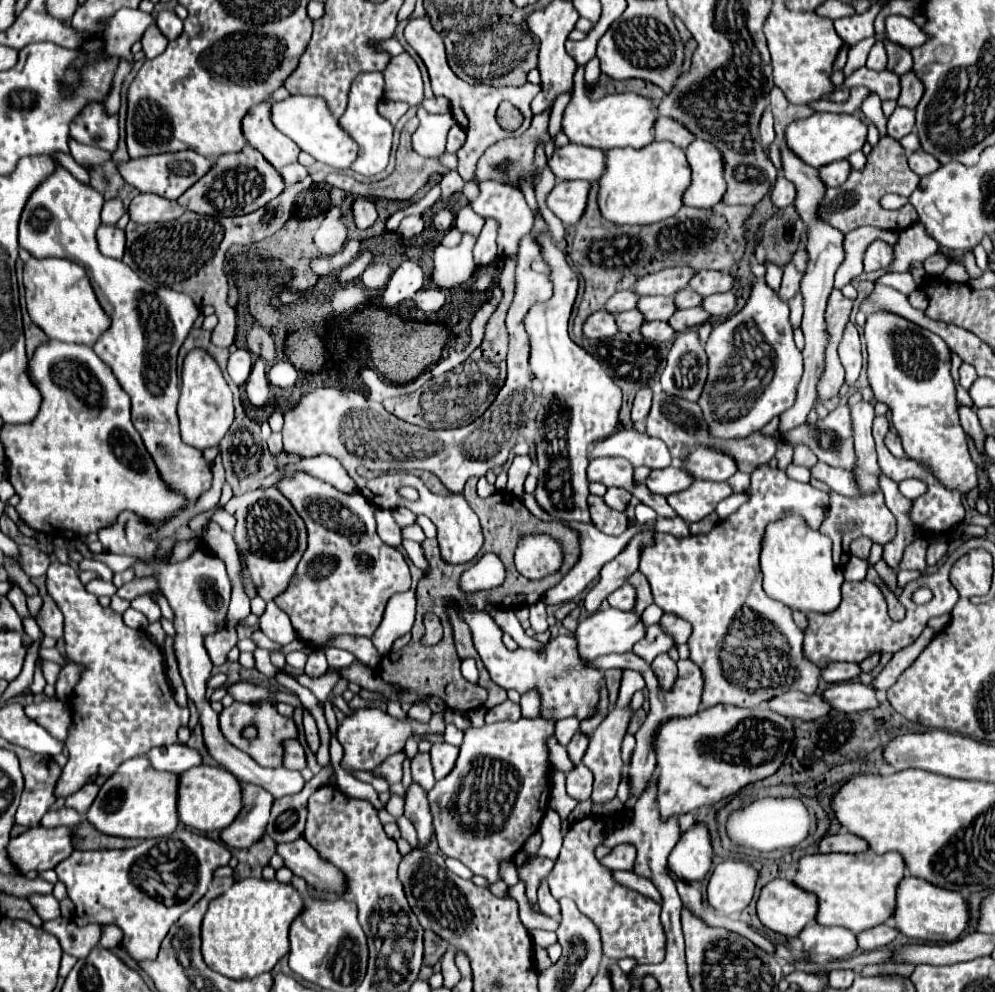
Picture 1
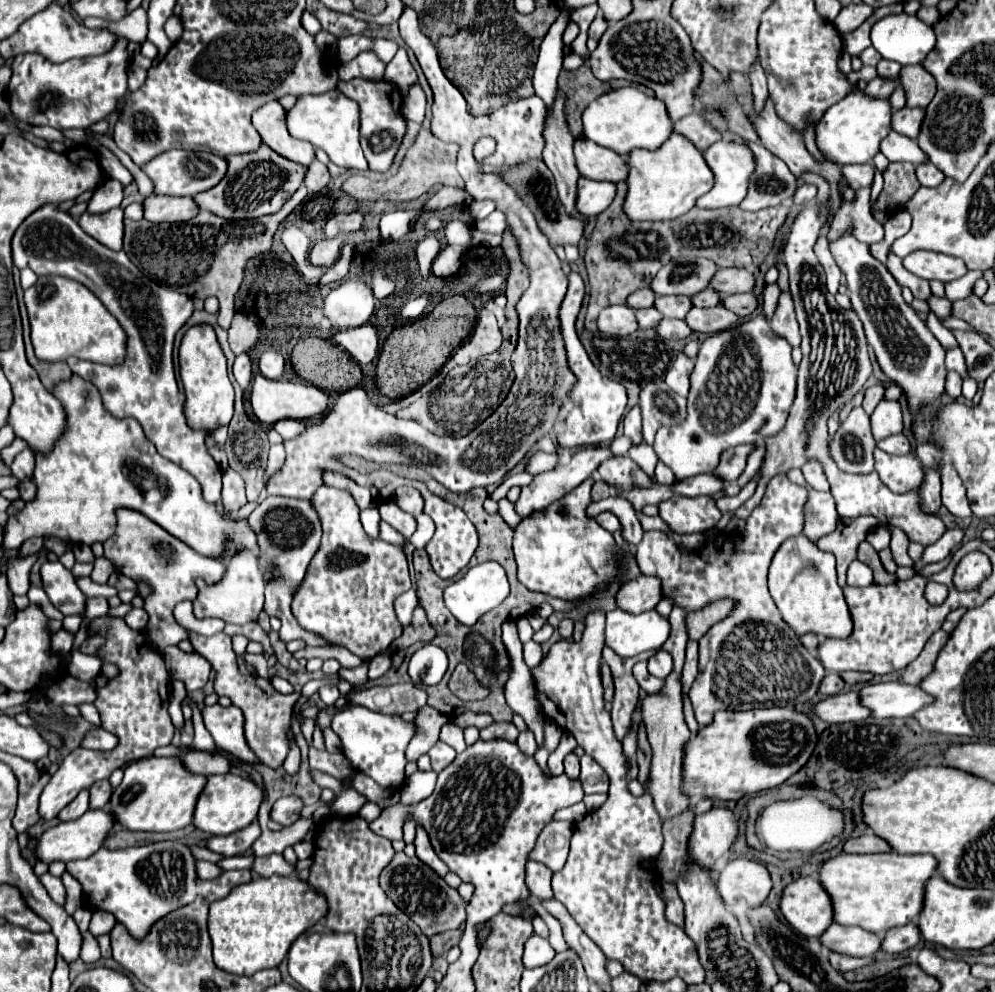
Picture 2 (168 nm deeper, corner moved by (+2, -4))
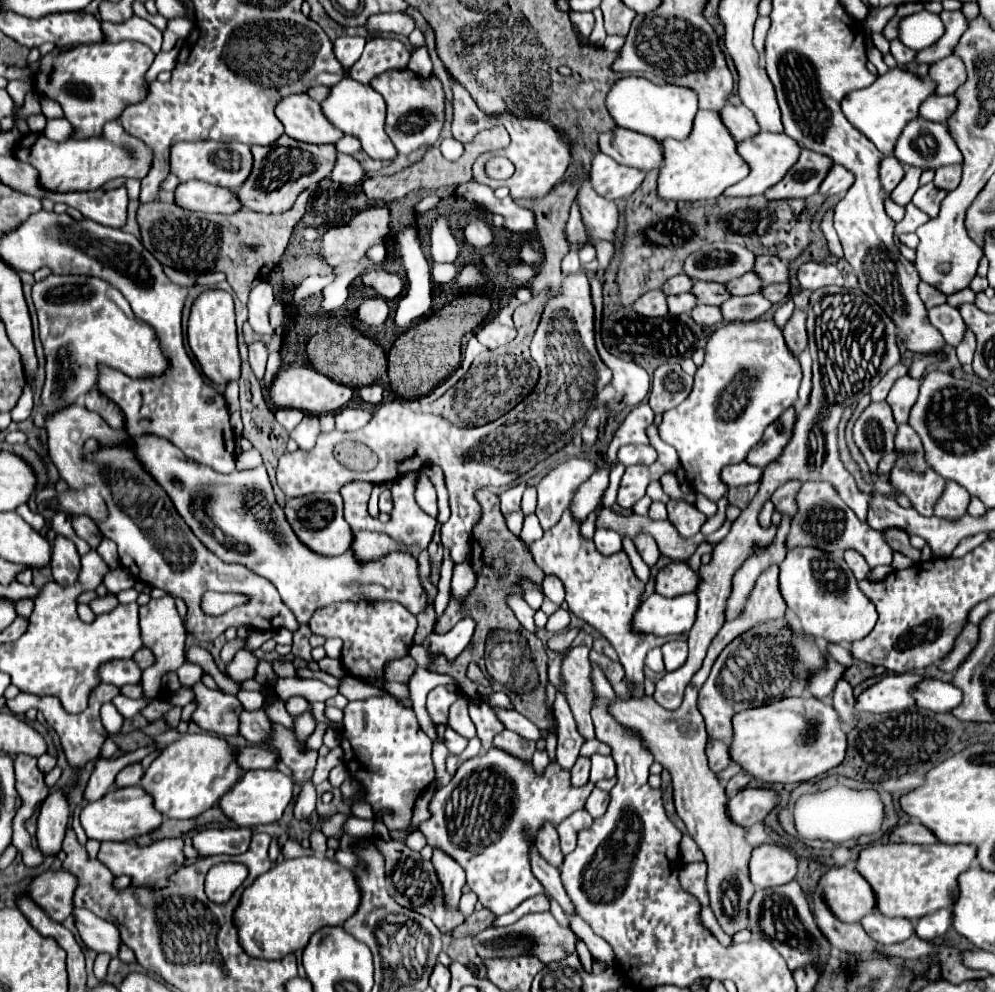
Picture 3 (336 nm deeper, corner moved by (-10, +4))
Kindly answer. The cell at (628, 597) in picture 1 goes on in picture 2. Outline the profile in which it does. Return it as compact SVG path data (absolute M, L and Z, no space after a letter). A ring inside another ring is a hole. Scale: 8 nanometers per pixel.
M640 575L626 583L618 593L618 607L628 613L652 611L662 599L662 581L658 577Z

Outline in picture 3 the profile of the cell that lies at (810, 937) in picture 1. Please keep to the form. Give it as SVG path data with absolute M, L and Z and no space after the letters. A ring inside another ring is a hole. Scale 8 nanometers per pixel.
M876 911L862 917L860 925L874 941L878 941L882 945L900 943L914 935L914 929L912 929L914 925L908 919L890 919L890 917L878 915Z

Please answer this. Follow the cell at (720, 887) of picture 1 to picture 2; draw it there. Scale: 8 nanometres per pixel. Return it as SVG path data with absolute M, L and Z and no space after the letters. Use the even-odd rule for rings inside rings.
M744 857L732 859L718 877L718 891L728 907L738 901L746 901L748 907L758 907L766 901L772 889L772 879L768 869Z

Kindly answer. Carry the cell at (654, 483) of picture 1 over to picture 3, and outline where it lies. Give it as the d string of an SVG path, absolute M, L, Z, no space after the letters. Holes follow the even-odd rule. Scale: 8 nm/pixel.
M736 463L736 465L728 465L722 469L722 481L728 487L740 487L740 485L750 485L754 481L760 481L762 477L762 469L748 465L748 463Z

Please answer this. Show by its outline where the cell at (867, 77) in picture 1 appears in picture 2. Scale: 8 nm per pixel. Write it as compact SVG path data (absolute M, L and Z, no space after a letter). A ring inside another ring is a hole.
M880 59L880 63L878 63L878 75L880 77L894 79L894 77L898 77L898 73L900 73L900 65L898 63L888 61L888 59Z

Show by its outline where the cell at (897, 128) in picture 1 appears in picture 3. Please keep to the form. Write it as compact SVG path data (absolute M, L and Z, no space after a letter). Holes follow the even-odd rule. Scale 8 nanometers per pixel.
M930 95L918 109L918 117L928 119L928 121L936 121L936 123L944 123L950 113L954 113L956 109L956 99L952 95L946 97L938 97L938 95Z

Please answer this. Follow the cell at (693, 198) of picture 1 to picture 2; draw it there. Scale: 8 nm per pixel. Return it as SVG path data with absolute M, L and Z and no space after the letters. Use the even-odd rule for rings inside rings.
M718 141L710 149L706 149L704 155L706 155L710 169L714 171L716 183L710 193L702 195L696 201L696 205L702 209L720 209L720 207L740 205L742 199L746 197L746 191L748 191L748 179L756 167L756 159L754 159L754 153L750 151L750 147L746 143L736 143L736 141Z

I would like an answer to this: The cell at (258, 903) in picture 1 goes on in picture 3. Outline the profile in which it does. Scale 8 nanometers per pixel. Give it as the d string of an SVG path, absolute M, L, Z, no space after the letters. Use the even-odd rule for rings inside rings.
M298 857L276 863L244 889L234 909L238 943L254 959L276 961L304 949L310 935L326 925L342 925L358 909L354 873L326 857Z

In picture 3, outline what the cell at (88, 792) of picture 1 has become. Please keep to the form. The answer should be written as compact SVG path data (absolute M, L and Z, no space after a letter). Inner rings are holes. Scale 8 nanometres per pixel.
M134 763L124 767L118 775L116 775L116 787L134 787L138 783L138 779L142 777L142 765Z

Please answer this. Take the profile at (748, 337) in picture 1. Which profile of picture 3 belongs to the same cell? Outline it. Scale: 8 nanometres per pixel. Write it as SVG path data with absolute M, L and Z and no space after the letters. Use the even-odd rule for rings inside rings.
M756 319L750 323L722 323L708 339L706 357L694 375L692 393L676 409L666 411L658 427L662 441L678 451L688 483L702 495L710 497L710 501L718 501L728 491L728 487L720 481L720 469L724 465L740 463L746 459L746 453L758 443L764 429L774 423L788 407L794 405L794 401L798 399L800 381L800 363L788 349L782 329L774 321Z

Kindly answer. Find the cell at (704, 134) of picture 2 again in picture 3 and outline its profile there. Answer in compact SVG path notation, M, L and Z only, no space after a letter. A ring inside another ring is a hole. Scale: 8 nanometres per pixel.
M726 105L724 109L720 109L720 119L724 123L724 127L728 129L728 133L736 139L736 141L742 141L742 139L748 139L752 135L756 135L760 131L756 119L754 119L754 113L744 107L744 105Z

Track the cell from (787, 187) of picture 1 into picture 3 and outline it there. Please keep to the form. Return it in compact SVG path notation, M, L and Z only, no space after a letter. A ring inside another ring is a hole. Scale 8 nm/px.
M834 163L832 167L830 167L830 171L828 171L828 175L826 175L826 179L822 181L822 185L820 185L820 193L822 195L838 195L838 193L846 193L848 189L850 189L850 185L854 183L854 175L848 171L848 169L844 169L842 165L838 165L838 163Z

